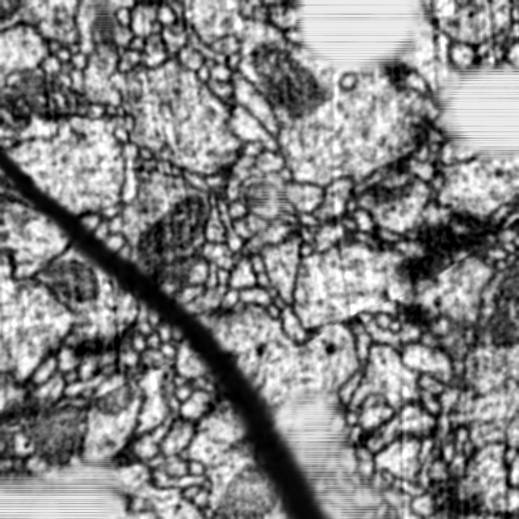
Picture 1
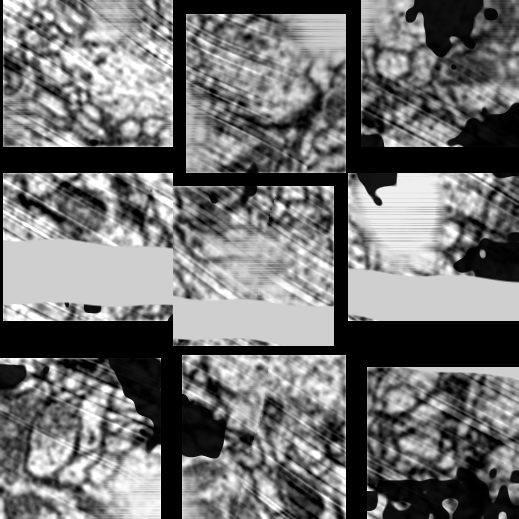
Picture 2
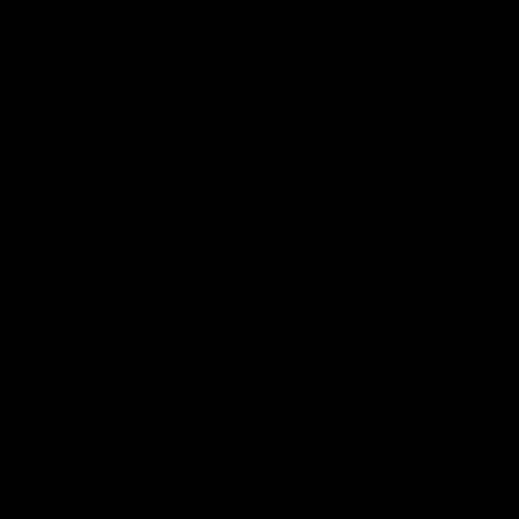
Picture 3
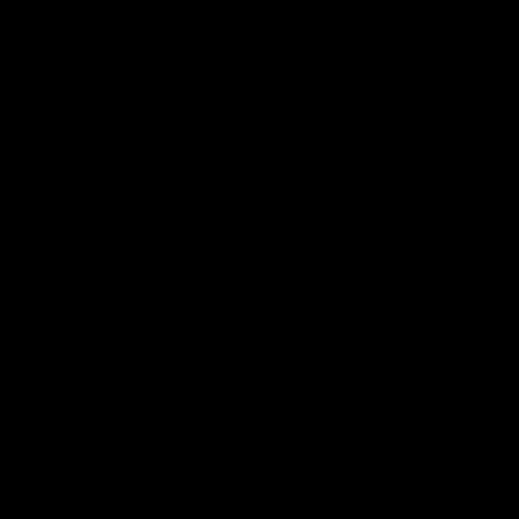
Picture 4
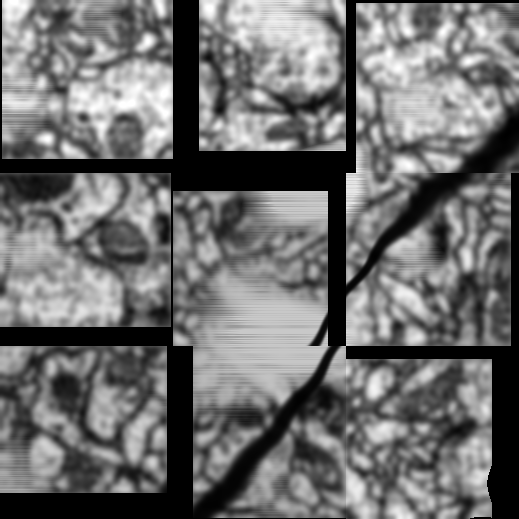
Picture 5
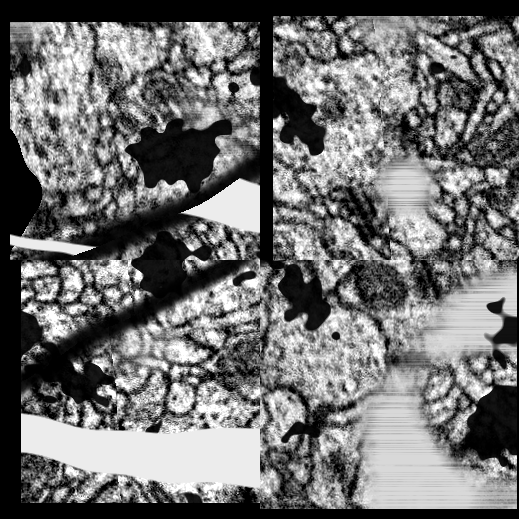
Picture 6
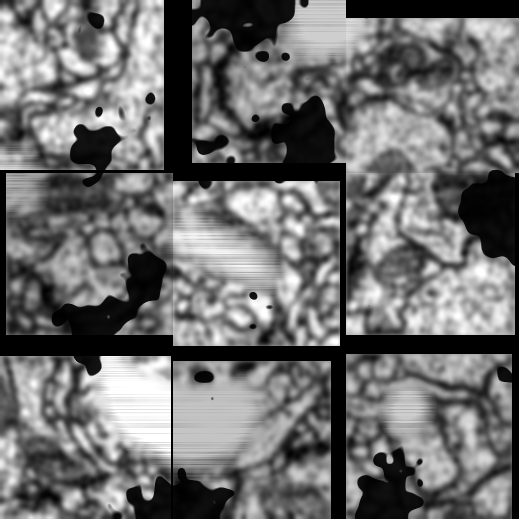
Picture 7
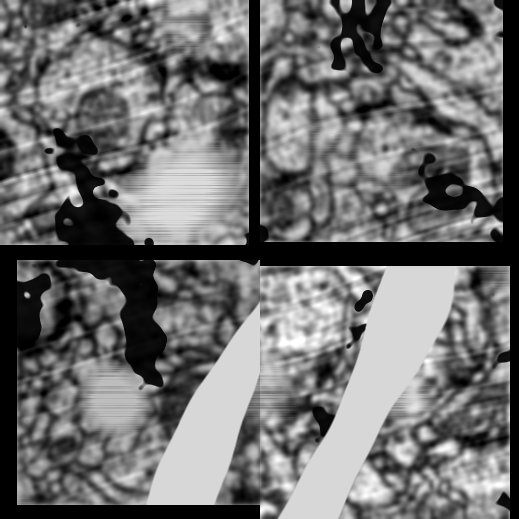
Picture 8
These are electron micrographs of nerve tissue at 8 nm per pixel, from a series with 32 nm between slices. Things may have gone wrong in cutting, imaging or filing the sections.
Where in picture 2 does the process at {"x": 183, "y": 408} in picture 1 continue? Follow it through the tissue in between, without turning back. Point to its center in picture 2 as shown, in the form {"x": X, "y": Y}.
{"x": 120, "y": 443}

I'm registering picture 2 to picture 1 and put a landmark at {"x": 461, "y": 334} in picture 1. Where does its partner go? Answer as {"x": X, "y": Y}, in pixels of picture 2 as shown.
{"x": 467, "y": 243}

